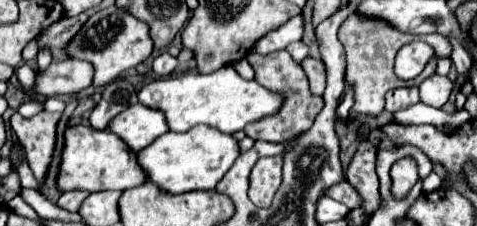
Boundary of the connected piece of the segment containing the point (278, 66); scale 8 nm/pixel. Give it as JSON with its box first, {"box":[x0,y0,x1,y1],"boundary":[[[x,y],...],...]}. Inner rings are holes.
{"box":[244,50,324,144],"boundary":[[[276,50],[266,56],[258,56],[252,52],[252,56],[248,56],[248,62],[252,64],[252,68],[256,72],[256,76],[254,76],[256,82],[260,82],[264,88],[268,88],[272,92],[284,92],[284,108],[280,108],[280,112],[276,112],[276,116],[264,116],[264,120],[256,120],[256,122],[248,124],[248,128],[244,128],[246,136],[250,136],[252,140],[266,140],[266,142],[280,144],[280,142],[288,140],[290,136],[306,132],[312,126],[316,114],[320,114],[320,108],[324,108],[324,102],[322,102],[322,98],[312,96],[302,66],[292,62],[292,56],[288,56],[286,50]]]}

